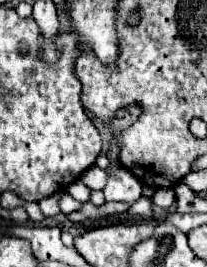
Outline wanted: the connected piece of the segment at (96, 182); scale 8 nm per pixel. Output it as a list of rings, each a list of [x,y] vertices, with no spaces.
[[[94,165],[85,172],[85,176],[81,176],[81,181],[91,190],[103,190],[107,182],[107,172]]]

